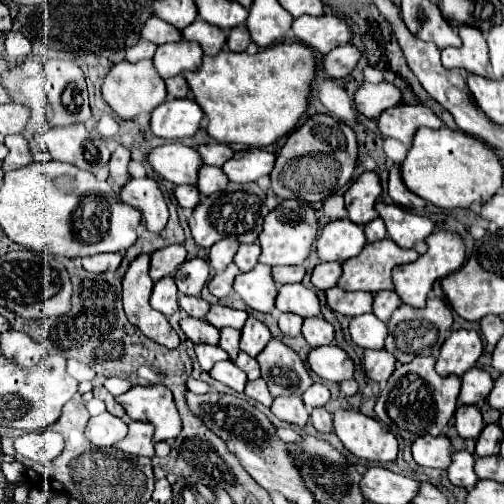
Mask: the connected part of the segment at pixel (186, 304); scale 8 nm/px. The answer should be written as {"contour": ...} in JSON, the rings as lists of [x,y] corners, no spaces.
{"contour":[[[181,295],[179,297],[179,307],[187,315],[191,315],[195,319],[205,319],[205,315],[209,313],[209,303],[203,301],[203,299],[199,299],[199,297],[185,297],[185,295]]]}

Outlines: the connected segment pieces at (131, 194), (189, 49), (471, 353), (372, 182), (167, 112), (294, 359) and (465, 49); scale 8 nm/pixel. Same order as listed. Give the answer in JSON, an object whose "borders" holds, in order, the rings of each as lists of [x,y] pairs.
{"borders":[[[[149,177],[129,179],[129,183],[121,189],[119,197],[123,203],[137,207],[141,211],[147,231],[161,233],[165,229],[169,211],[167,211],[163,193],[159,191],[159,185],[153,179]]],[[[177,41],[159,45],[153,55],[153,65],[157,73],[167,79],[179,75],[183,71],[197,71],[201,67],[203,51],[199,43],[193,41]]],[[[451,331],[451,335],[441,345],[441,355],[437,359],[437,373],[441,377],[447,375],[463,375],[467,369],[475,365],[475,361],[481,357],[483,343],[477,331]]],[[[363,173],[353,185],[345,191],[345,209],[349,211],[349,219],[357,225],[365,225],[373,221],[377,215],[375,201],[381,195],[381,183],[377,173]]],[[[167,99],[151,113],[151,133],[163,139],[191,137],[199,129],[203,111],[191,99]]],[[[271,339],[267,347],[257,355],[261,377],[265,379],[273,397],[301,395],[313,385],[311,375],[299,355],[277,339]]],[[[459,27],[459,37],[463,45],[459,49],[455,47],[445,47],[441,51],[441,63],[447,69],[463,67],[469,73],[475,75],[485,75],[485,65],[489,63],[487,55],[487,43],[483,33],[477,27]]]]}

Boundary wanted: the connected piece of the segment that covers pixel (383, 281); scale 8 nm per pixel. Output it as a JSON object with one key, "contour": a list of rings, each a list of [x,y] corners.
{"contour":[[[387,237],[375,243],[367,243],[357,257],[347,259],[343,263],[343,275],[337,285],[345,291],[369,293],[393,289],[391,269],[403,263],[411,263],[417,257],[417,251],[397,247]]]}

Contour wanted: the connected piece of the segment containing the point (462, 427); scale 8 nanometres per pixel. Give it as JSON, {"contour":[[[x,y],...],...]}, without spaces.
{"contour":[[[459,405],[455,411],[455,429],[463,439],[475,439],[483,431],[483,419],[479,409]]]}

